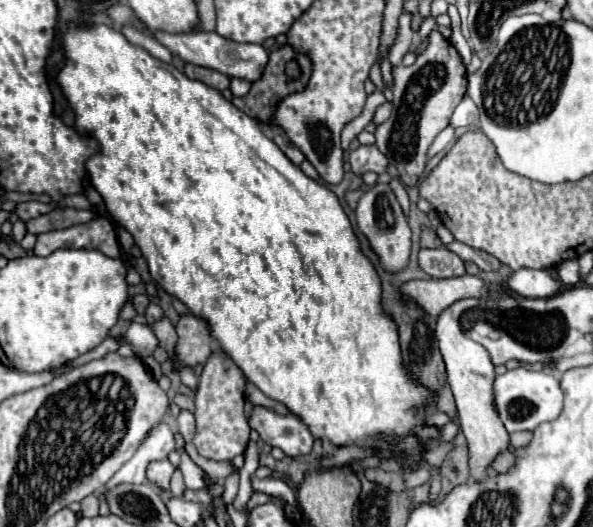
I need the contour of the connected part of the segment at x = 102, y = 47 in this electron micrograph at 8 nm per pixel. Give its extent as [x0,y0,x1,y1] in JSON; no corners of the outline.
[56,21,440,457]

